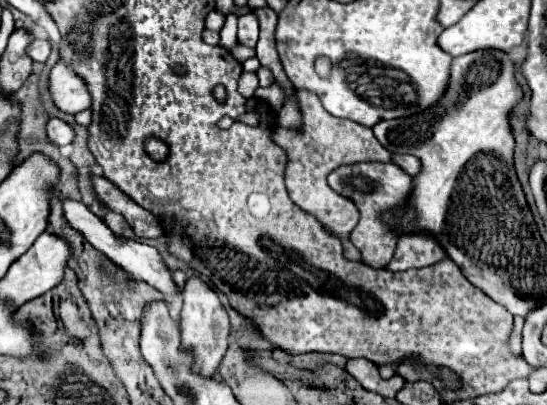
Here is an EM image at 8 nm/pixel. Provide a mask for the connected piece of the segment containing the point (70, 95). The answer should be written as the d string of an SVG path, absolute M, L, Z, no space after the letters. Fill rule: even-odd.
M62 59L50 71L50 93L54 103L66 113L90 109L90 89Z

